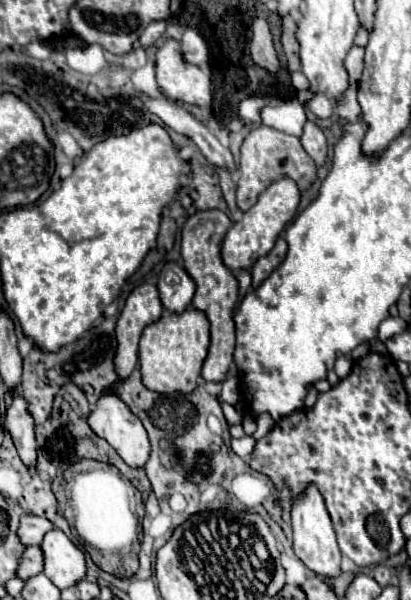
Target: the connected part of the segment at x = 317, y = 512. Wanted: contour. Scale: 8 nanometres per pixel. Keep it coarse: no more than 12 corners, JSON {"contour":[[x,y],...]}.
{"contour":[[316,485],[292,507],[294,551],[322,577],[340,575],[336,533]]}

